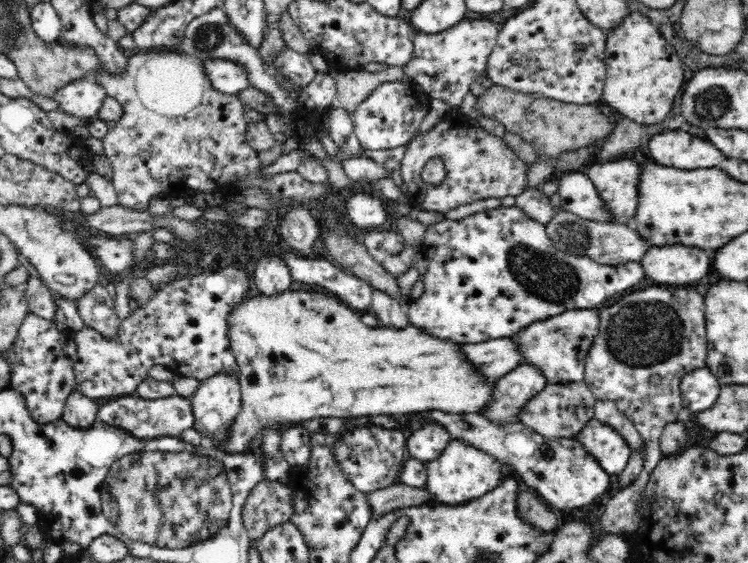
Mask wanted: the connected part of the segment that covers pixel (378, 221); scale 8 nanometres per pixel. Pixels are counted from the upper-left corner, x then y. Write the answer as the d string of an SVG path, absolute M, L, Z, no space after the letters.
M356 193L346 202L346 216L354 226L371 230L386 222L387 201L373 193Z

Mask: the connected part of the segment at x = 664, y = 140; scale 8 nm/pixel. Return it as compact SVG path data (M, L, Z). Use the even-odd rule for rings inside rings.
M682 130L652 136L648 148L654 162L662 166L710 168L719 166L722 160L722 152L716 150L714 144Z

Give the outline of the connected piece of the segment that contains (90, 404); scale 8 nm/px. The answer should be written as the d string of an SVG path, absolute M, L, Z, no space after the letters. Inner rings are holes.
M78 391L68 397L61 419L70 428L87 429L97 421L100 402L83 396Z

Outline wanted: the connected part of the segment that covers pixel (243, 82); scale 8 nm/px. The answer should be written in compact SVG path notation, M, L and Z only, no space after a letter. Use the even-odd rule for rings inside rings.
M208 59L203 65L212 86L220 92L236 96L251 86L247 68L231 60Z

